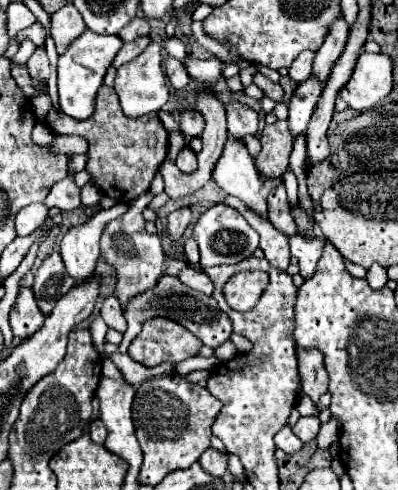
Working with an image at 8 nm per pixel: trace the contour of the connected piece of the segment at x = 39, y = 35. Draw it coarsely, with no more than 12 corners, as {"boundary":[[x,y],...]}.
{"boundary":[[40,22],[18,34],[18,40],[32,40],[44,44],[46,30]]}

